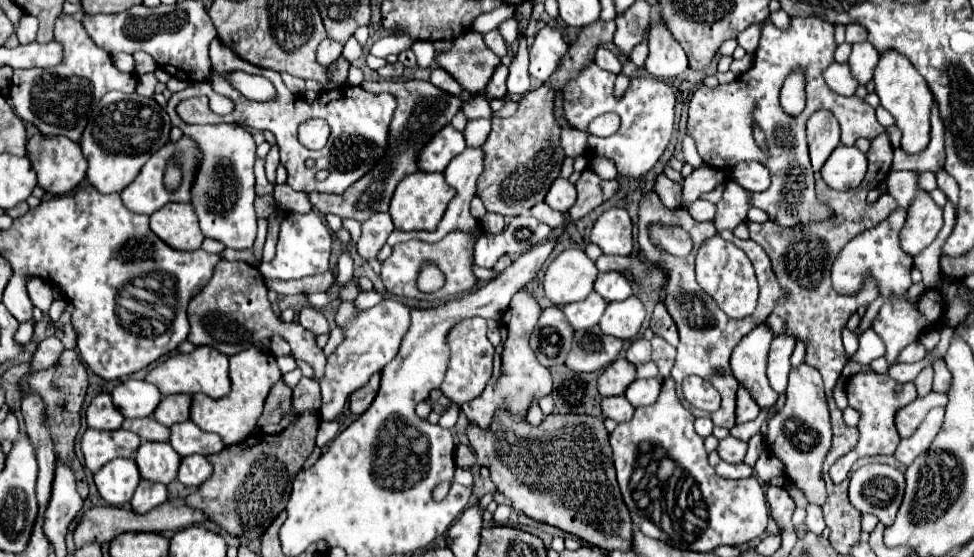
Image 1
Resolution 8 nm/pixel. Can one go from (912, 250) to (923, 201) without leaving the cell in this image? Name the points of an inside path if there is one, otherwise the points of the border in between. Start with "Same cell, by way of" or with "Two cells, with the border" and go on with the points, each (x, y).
Same cell, by way of (918, 226)

